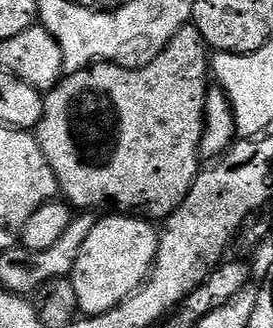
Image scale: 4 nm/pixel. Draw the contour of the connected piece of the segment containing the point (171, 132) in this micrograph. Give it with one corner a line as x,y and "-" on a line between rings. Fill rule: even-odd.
189,23
174,35
172,42
168,42
168,46
164,46
162,53
150,64
142,64
137,66
138,68
121,68
122,66
118,62
99,62
91,64
88,68
82,68
79,72
63,75
62,81
52,91
45,93
36,139
44,158
48,158
48,166
52,166
52,174
56,174
58,191
71,209
94,210
90,208
110,207
106,209
145,218
151,222
162,222
178,209
180,202
184,202
188,190
192,190
192,182
196,182
200,171
198,160
200,161
202,150
202,129
208,91
206,76
208,80
212,72
212,60
200,30
195,28
193,23

